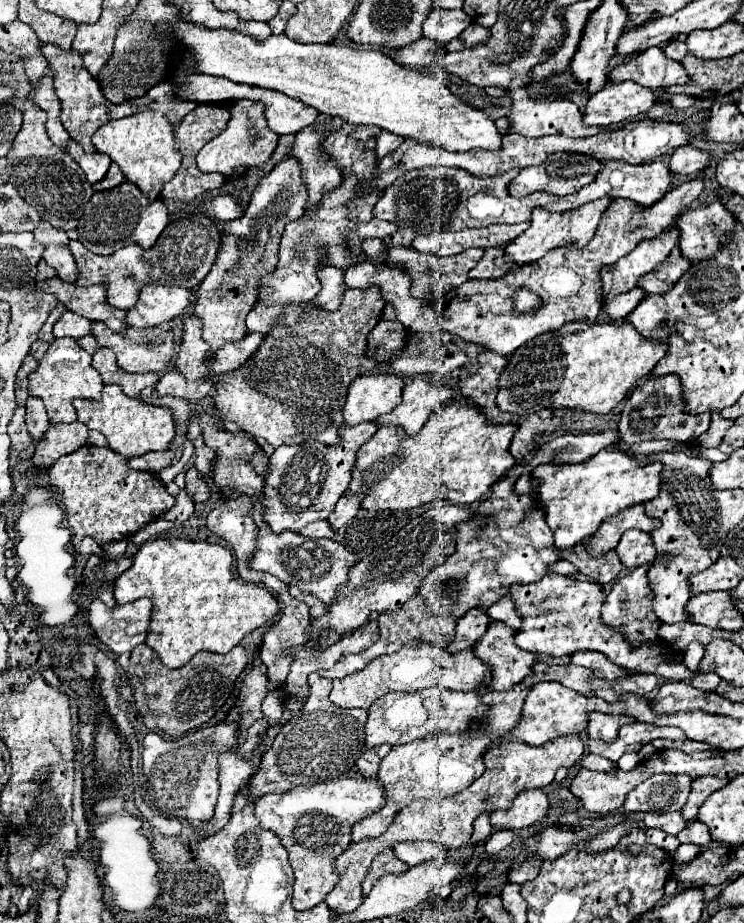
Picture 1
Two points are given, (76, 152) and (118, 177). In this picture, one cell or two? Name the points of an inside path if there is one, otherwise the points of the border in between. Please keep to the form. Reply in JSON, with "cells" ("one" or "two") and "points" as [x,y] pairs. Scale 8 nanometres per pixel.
{"cells":"two","points":[[93,187],[96,184],[98,184],[100,180],[104,180],[112,163]]}

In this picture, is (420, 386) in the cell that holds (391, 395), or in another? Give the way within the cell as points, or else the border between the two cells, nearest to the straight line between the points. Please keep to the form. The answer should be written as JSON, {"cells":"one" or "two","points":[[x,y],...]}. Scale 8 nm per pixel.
{"cells":"two","points":[[375,423],[379,417],[390,414],[402,402],[402,390],[405,384]]}

